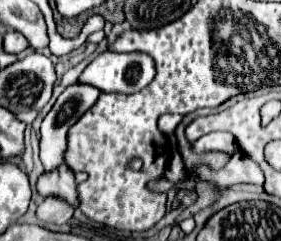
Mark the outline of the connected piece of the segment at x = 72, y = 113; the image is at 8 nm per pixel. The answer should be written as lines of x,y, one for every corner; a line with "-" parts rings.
73,83
67,87
53,109
41,123
41,161
47,171
55,171
65,163
65,135
67,129
97,101
99,89
91,85

